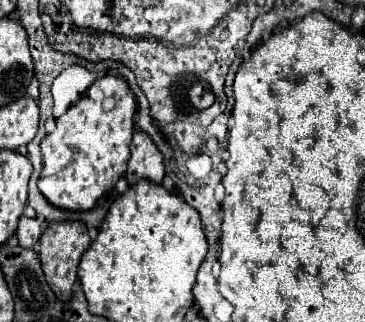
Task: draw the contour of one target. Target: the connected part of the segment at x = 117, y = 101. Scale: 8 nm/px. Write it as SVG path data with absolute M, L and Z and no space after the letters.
M105 74L87 88L87 92L57 118L57 128L41 142L43 172L39 178L41 194L59 208L89 210L97 198L107 194L119 176L125 174L129 160L129 142L133 138L137 102L125 82L115 74Z

